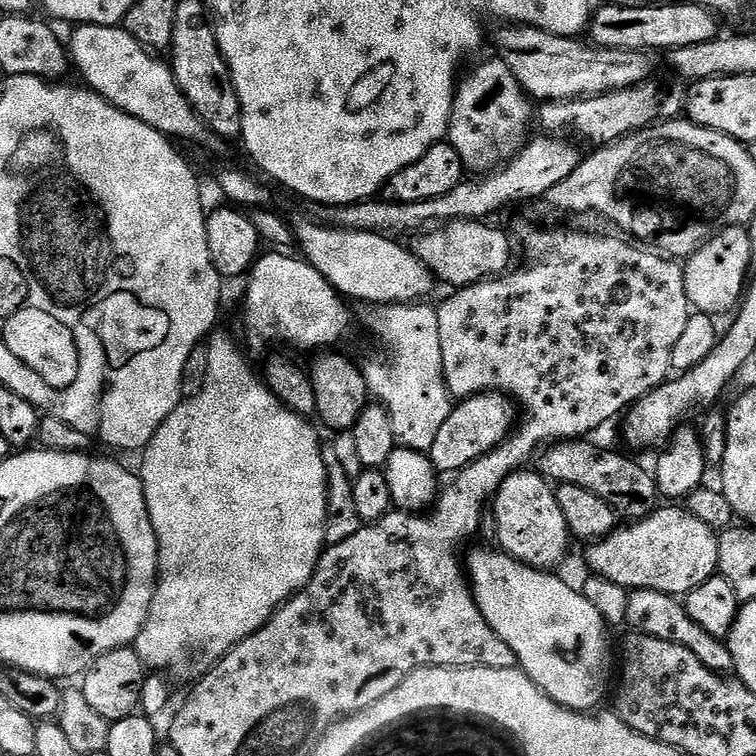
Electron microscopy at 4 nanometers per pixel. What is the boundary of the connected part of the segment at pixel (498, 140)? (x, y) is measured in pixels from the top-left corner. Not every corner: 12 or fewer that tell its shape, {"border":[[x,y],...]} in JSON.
{"border":[[502,58],[459,77],[447,143],[472,174],[517,156],[533,105]]}

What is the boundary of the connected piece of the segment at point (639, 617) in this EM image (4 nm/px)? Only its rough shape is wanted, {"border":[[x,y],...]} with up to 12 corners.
{"border":[[627,595],[624,624],[678,642],[706,667],[733,671],[727,643],[702,630],[677,597]]}

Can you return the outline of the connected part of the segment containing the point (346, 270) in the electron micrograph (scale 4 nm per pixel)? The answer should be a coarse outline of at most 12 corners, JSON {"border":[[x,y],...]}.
{"border":[[305,218],[294,244],[365,305],[428,298],[432,271],[377,232]]}

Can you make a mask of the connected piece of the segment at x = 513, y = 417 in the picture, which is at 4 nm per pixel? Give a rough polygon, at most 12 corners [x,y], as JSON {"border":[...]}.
{"border":[[503,392],[463,397],[426,455],[455,474],[512,435]]}

